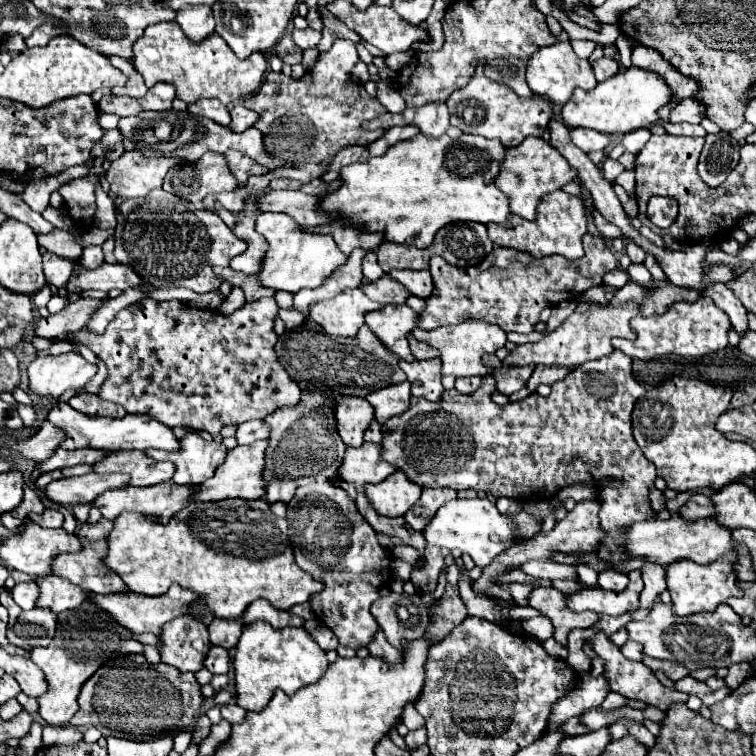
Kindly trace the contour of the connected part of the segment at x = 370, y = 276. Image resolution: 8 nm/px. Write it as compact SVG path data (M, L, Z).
M369 252L367 258L363 260L363 282L375 282L377 278L381 278L385 272L381 270L381 266L377 264L377 256L375 252Z

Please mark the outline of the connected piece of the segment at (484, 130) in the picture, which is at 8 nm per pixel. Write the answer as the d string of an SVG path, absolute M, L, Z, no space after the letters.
M477 66L471 82L453 92L447 100L451 112L451 124L461 128L465 134L481 134L485 138L497 138L507 148L519 146L527 136L541 136L547 130L547 124L553 116L553 104L543 96L517 96L509 86L489 80L483 74L483 66Z

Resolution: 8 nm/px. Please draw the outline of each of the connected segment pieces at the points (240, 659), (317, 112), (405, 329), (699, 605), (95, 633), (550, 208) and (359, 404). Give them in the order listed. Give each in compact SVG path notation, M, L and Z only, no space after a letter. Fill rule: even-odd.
M251 622L243 626L243 634L233 658L237 704L245 710L261 712L261 708L267 706L273 698L275 688L293 694L301 686L317 682L325 674L327 666L329 662L325 650L319 648L319 644L307 634L305 628L287 626L283 630L273 630L273 626L267 622Z
M335 40L327 52L319 54L317 64L307 70L301 80L293 80L283 72L269 72L259 92L243 102L247 108L261 114L255 128L265 134L265 148L269 148L273 158L287 162L277 168L277 178L291 178L307 184L329 170L331 160L341 148L349 144L371 144L385 134L385 130L367 132L361 128L365 120L377 118L387 110L377 98L371 98L361 84L351 80L351 68L357 64L357 58L351 40Z
M385 306L381 310L369 312L365 316L367 326L385 342L389 350L401 356L407 362L413 362L415 356L409 350L407 336L417 328L419 314L413 312L409 306Z
M729 554L726 557L718 558L717 566L713 563L703 566L681 560L675 562L673 566L667 566L667 590L671 594L673 602L673 612L677 616L691 616L697 612L713 612L719 604L723 604L731 596L743 596L743 590L737 586L737 574L733 571L734 564L737 562L736 554Z
M85 600L79 608L61 612L57 616L57 632L51 644L45 648L35 648L31 652L31 660L45 672L45 678L49 682L49 694L45 694L45 698L39 698L39 714L51 726L69 724L73 714L79 710L77 696L81 686L111 656L115 658L121 654L143 654L143 644L133 638L131 630L121 628L121 624L107 616L103 608L91 604L93 602Z
M557 190L543 196L543 202L539 204L539 212L537 212L535 220L525 220L517 214L511 214L509 222L511 222L511 228L501 226L501 224L493 224L493 222L487 224L489 238L497 246L527 252L533 258L545 258L545 256L559 254L567 260L577 260L583 256L581 236L587 232L587 218L582 199L577 196Z
M341 396L337 400L339 404L335 408L335 416L337 416L339 436L347 446L357 448L363 444L365 430L375 420L373 406L369 406L365 398L357 396Z

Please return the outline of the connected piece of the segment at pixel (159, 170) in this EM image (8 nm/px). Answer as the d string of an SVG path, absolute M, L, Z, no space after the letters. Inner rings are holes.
M129 150L111 162L105 178L117 196L143 198L153 188L161 188L167 170L179 162L181 158L147 158L139 150Z

